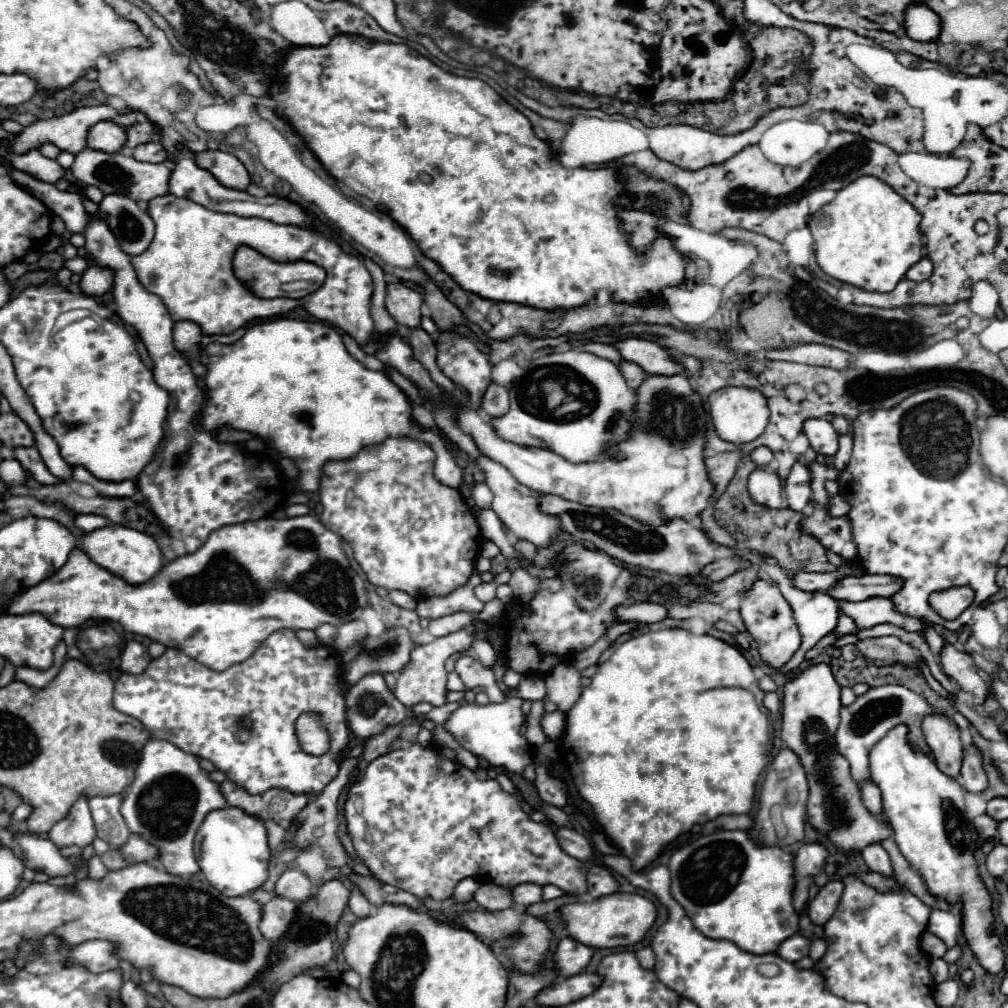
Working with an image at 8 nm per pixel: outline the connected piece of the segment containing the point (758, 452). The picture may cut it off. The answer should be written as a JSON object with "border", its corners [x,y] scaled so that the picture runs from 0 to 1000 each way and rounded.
{"border":[[[749,444],[745,448],[745,456],[751,460],[751,462],[761,462],[765,456],[767,456],[767,448],[763,448],[763,444]]]}

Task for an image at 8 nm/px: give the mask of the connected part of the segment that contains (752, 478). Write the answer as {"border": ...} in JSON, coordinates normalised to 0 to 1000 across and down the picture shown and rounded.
{"border":[[[751,464],[743,470],[743,490],[751,500],[759,500],[763,504],[775,504],[777,482],[769,468],[761,468],[759,464]]]}

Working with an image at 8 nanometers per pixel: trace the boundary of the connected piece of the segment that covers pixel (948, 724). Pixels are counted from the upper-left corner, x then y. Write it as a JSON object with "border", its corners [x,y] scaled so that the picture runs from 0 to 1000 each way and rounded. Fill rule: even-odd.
{"border":[[[926,706],[916,710],[914,724],[930,756],[930,762],[939,770],[949,772],[955,754],[955,738],[951,732],[949,718],[941,710],[934,706]]]}

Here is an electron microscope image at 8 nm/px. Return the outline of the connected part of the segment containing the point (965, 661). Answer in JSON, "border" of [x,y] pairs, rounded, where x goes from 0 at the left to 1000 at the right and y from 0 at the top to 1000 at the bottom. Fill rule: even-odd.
{"border":[[[939,639],[934,647],[934,657],[936,657],[936,667],[941,673],[949,675],[953,685],[965,688],[967,698],[973,698],[979,688],[979,677],[965,663],[965,653],[961,649],[949,645],[947,641]]]}

